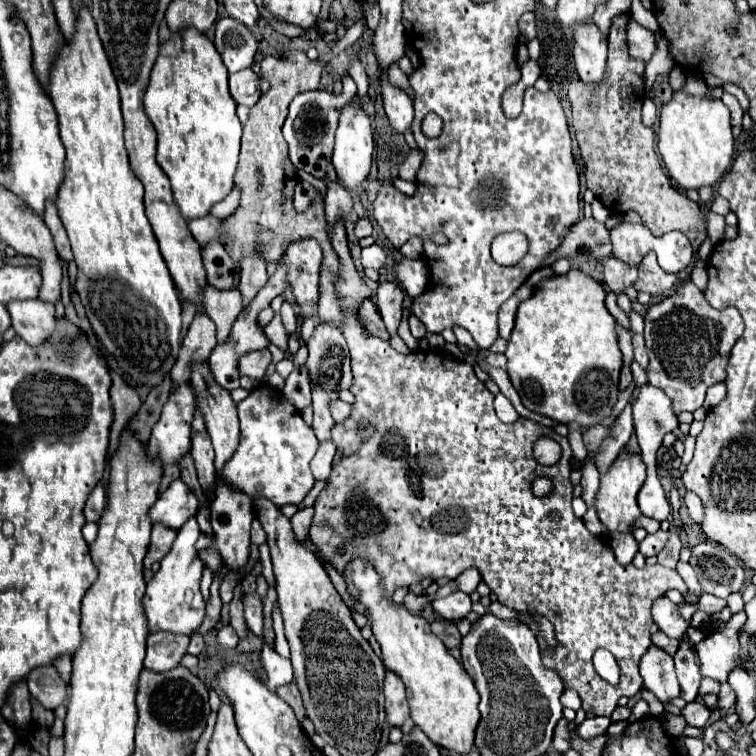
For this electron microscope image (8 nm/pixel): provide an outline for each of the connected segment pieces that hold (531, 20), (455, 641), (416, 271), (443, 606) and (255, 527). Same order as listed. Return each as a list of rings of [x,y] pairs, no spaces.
[[[525,13],[525,15],[519,19],[519,29],[521,29],[521,35],[523,35],[523,37],[527,37],[527,39],[535,39],[535,37],[537,37],[535,13]]]
[[[433,621],[433,623],[431,623],[431,631],[433,631],[449,649],[461,647],[461,633],[459,633],[459,629],[457,629],[455,623],[451,623],[451,621]]]
[[[405,259],[395,267],[395,279],[409,295],[421,295],[429,283],[429,269],[423,259]]]
[[[461,591],[451,593],[443,599],[435,599],[431,605],[443,619],[463,619],[471,611],[471,599]]]
[[[255,518],[251,524],[251,543],[260,546],[266,542],[266,534],[257,518]]]

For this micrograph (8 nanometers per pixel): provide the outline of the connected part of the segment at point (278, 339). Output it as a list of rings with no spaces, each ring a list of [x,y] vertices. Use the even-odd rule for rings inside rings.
[[[277,313],[277,315],[271,319],[271,323],[265,327],[265,333],[269,335],[269,339],[271,339],[277,347],[281,347],[281,349],[285,351],[289,335],[287,335],[287,329],[285,329],[285,325],[283,325],[283,321],[281,321],[281,315],[279,315],[279,313]]]

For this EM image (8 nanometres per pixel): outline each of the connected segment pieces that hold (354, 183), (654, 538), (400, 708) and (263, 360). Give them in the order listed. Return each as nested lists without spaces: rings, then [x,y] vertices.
[[[351,103],[343,107],[341,121],[335,135],[335,153],[333,153],[333,167],[337,171],[339,183],[351,191],[359,189],[363,181],[369,177],[371,171],[371,157],[373,157],[373,133],[371,133],[371,121],[365,115],[365,111],[353,109]]]
[[[657,531],[657,533],[653,533],[653,535],[647,535],[647,537],[639,543],[639,551],[641,551],[645,557],[659,555],[661,549],[667,545],[667,541],[669,541],[669,533]]]
[[[387,671],[385,675],[385,687],[383,687],[383,693],[385,693],[385,713],[387,713],[387,723],[391,727],[403,727],[403,723],[407,719],[411,719],[411,709],[407,705],[407,699],[405,699],[405,685],[403,681]]]
[[[267,349],[265,351],[253,351],[239,361],[239,371],[241,371],[241,375],[247,375],[255,381],[261,381],[265,377],[269,363],[271,363],[271,353]]]

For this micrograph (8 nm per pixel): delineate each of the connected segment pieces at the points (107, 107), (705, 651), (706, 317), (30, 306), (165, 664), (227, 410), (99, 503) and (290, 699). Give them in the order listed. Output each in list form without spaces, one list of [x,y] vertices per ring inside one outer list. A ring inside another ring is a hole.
[[[81,7],[73,43],[61,49],[53,69],[49,97],[57,109],[61,141],[67,151],[67,177],[55,205],[79,269],[77,293],[119,375],[133,385],[151,389],[163,383],[177,363],[181,299],[145,217],[143,183],[131,171],[123,145],[117,79],[87,7]]]
[[[745,611],[735,613],[729,623],[723,623],[719,629],[711,631],[701,643],[697,643],[697,655],[701,673],[725,683],[729,671],[733,669],[733,659],[739,653],[739,639],[737,633],[745,625],[747,617]]]
[[[691,281],[681,285],[671,297],[651,305],[645,313],[649,383],[673,401],[675,413],[703,407],[707,387],[725,381],[727,355],[741,335],[743,319],[735,307],[717,311]]]
[[[39,299],[11,301],[7,309],[11,313],[13,329],[31,347],[41,347],[43,343],[53,339],[57,321],[55,307],[51,303],[43,303]]]
[[[155,631],[147,639],[145,667],[155,673],[171,671],[179,665],[189,645],[187,635],[175,635],[171,631]]]
[[[207,361],[199,363],[193,367],[193,375],[191,375],[191,385],[195,387],[195,391],[199,391],[201,395],[201,411],[203,417],[207,421],[207,433],[213,441],[213,449],[215,449],[215,469],[221,471],[225,467],[225,463],[233,457],[233,453],[239,447],[239,421],[237,421],[237,407],[229,395],[227,389],[219,387],[213,377],[211,371],[207,367]]]
[[[97,485],[85,503],[85,519],[97,523],[103,515],[103,509],[105,509],[105,491],[101,485]]]
[[[293,681],[293,683],[289,683],[289,685],[279,687],[279,689],[277,689],[277,695],[279,695],[281,699],[285,699],[285,701],[293,707],[293,711],[295,711],[295,715],[297,715],[297,719],[299,719],[299,721],[303,721],[303,719],[307,717],[307,715],[305,715],[305,707],[303,707],[303,701],[301,701],[301,695],[299,695],[299,689],[297,689],[295,681]]]

